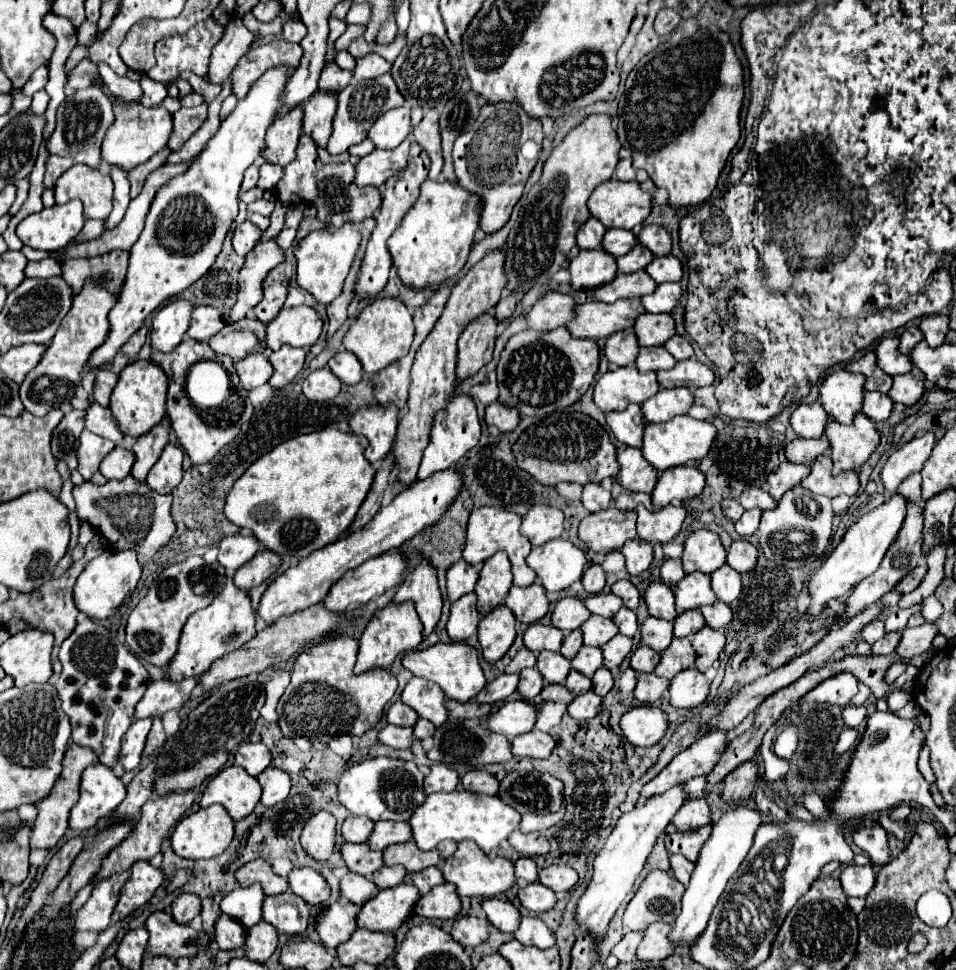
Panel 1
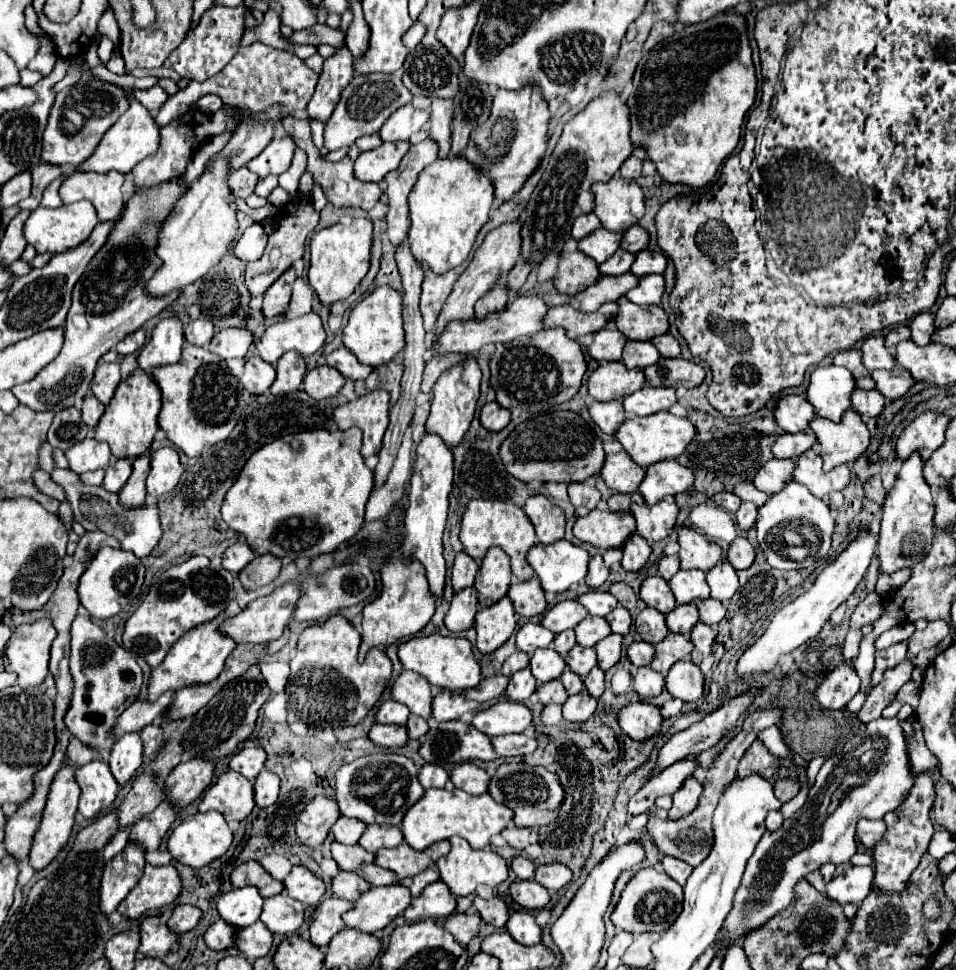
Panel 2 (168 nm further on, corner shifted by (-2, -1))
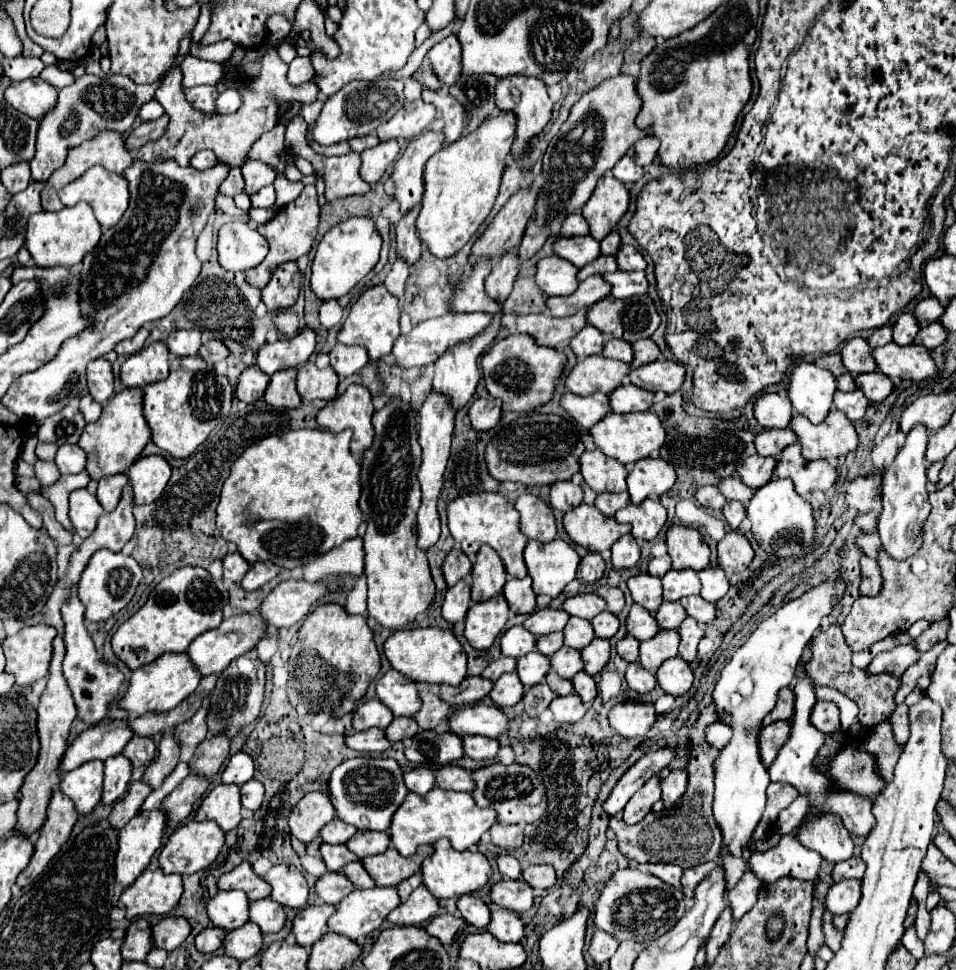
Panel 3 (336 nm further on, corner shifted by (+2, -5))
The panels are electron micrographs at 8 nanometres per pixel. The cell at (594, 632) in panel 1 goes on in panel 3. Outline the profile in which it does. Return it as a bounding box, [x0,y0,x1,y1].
[563,617,595,651]

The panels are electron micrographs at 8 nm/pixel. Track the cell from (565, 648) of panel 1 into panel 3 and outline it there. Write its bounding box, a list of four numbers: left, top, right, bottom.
[535,633,563,657]

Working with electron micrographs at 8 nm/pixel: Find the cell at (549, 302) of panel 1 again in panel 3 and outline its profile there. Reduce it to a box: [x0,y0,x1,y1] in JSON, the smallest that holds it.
[391,313,491,369]

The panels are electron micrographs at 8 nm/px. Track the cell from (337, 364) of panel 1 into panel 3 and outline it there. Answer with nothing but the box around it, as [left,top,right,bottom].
[329,343,369,377]

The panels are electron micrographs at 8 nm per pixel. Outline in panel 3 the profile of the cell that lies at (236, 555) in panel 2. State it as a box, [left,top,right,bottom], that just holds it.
[223,553,251,583]

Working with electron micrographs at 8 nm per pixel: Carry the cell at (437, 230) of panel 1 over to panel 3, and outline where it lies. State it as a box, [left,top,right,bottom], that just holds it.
[417,111,515,257]

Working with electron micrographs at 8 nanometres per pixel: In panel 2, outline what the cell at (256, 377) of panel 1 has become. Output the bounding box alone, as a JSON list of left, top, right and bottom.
[241,355,275,395]

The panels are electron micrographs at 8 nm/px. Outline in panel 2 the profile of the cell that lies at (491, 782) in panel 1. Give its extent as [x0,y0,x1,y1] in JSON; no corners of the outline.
[451,763,491,795]

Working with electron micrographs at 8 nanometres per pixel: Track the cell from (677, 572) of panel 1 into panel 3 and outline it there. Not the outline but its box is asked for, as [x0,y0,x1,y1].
[649,555,671,577]

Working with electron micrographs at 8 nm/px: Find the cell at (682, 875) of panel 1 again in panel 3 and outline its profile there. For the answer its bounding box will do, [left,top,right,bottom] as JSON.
[647,863,683,887]

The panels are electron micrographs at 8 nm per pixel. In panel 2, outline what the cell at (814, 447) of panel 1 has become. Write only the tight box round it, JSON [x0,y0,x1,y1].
[773,431,817,459]

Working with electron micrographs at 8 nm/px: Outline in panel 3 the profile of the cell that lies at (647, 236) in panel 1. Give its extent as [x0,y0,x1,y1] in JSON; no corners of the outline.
[601,229,619,255]

